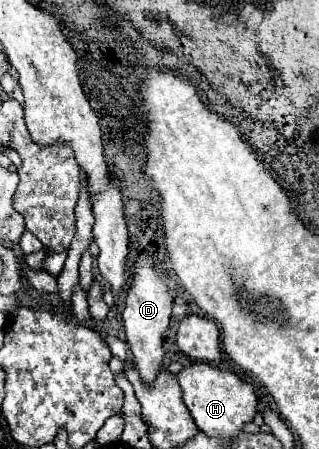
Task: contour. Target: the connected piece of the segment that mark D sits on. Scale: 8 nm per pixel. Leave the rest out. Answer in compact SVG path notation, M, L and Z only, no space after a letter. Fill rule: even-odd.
M142 253L140 259L136 261L134 281L126 295L126 307L122 319L124 319L126 343L134 357L134 367L146 385L154 383L158 371L164 367L164 333L170 323L170 313L172 313L172 295L164 285L164 281L158 277L150 257Z

